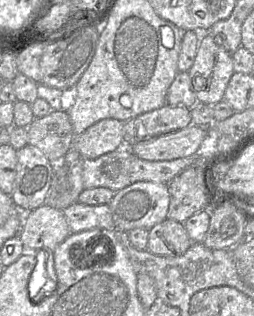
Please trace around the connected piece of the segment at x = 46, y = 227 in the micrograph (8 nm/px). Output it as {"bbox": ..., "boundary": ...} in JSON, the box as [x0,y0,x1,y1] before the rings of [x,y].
{"bbox":[19,204,71,251],"boundary":[[[47,204],[24,212],[19,237],[24,251],[49,249],[53,251],[71,233],[63,210]]]}

